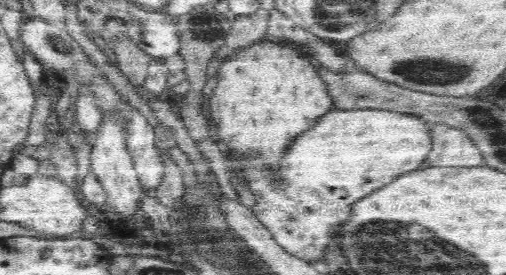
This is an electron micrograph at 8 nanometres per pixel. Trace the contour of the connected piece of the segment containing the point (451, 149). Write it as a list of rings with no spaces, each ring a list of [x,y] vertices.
[[[428,125],[432,151],[426,157],[426,167],[480,167],[483,155],[466,132],[449,125]]]

